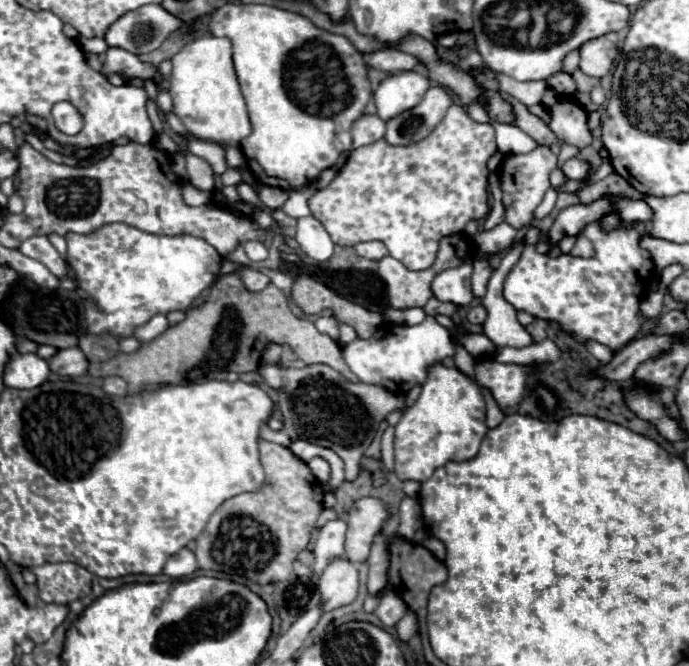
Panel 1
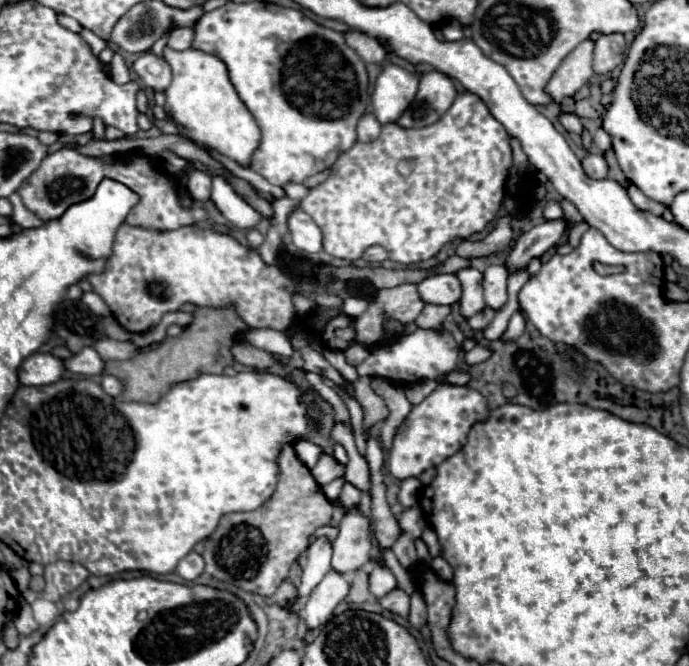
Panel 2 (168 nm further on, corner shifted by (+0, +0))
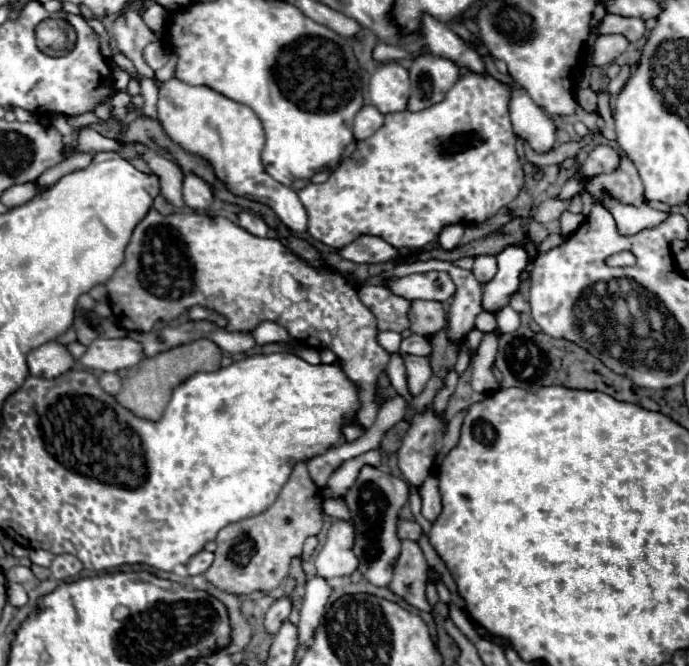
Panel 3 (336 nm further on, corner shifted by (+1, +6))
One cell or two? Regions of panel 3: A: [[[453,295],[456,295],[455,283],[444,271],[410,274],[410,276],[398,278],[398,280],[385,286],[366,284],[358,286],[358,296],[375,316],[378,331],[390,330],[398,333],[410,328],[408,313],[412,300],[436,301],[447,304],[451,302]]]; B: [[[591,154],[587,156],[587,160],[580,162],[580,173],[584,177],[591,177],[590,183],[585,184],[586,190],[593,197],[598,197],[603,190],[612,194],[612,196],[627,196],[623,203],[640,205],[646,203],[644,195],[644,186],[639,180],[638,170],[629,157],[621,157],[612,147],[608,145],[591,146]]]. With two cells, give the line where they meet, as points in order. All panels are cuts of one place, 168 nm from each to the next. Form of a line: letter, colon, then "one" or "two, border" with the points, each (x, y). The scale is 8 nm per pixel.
A: two, border (387, 287), (399, 295), (410, 301)
B: two, border (620, 158), (618, 164), (610, 171), (591, 177)

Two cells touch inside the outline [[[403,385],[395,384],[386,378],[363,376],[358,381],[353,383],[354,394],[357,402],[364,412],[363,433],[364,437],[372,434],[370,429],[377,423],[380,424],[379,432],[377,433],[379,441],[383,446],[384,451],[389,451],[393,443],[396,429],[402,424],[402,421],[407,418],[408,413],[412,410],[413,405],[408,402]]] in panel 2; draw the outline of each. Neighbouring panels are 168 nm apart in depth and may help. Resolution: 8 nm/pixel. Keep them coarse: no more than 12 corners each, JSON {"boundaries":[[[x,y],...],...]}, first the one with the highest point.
{"boundaries":[[[370,377],[353,383],[364,412],[364,437],[389,415],[386,403],[370,386]],[[370,377],[372,390],[384,400],[389,415],[377,433],[384,451],[413,405],[404,386]]]}

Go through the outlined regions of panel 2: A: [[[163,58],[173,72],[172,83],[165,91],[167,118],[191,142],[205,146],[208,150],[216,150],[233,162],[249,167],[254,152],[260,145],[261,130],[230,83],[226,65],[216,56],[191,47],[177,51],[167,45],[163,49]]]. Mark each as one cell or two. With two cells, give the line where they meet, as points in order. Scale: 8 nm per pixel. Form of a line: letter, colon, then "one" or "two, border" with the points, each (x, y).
A: one

